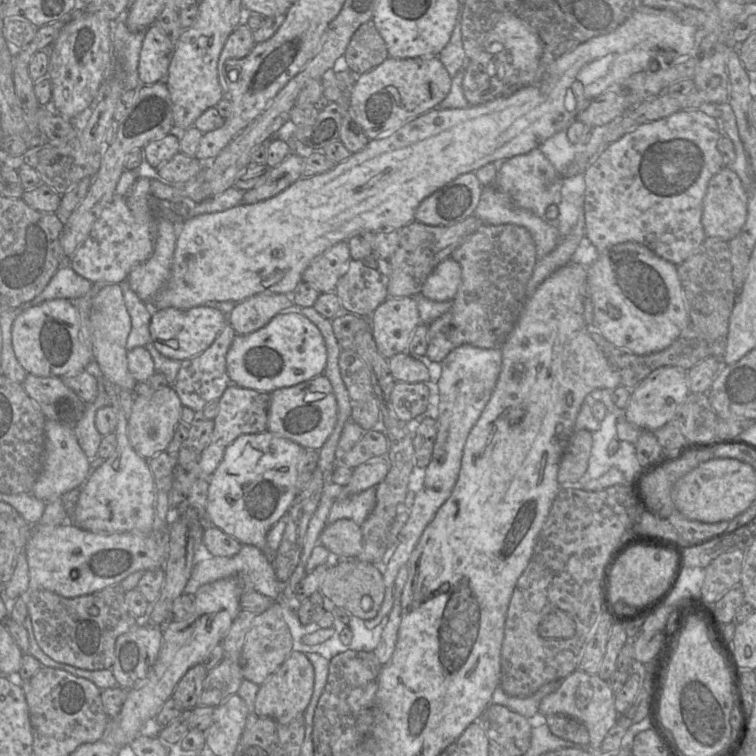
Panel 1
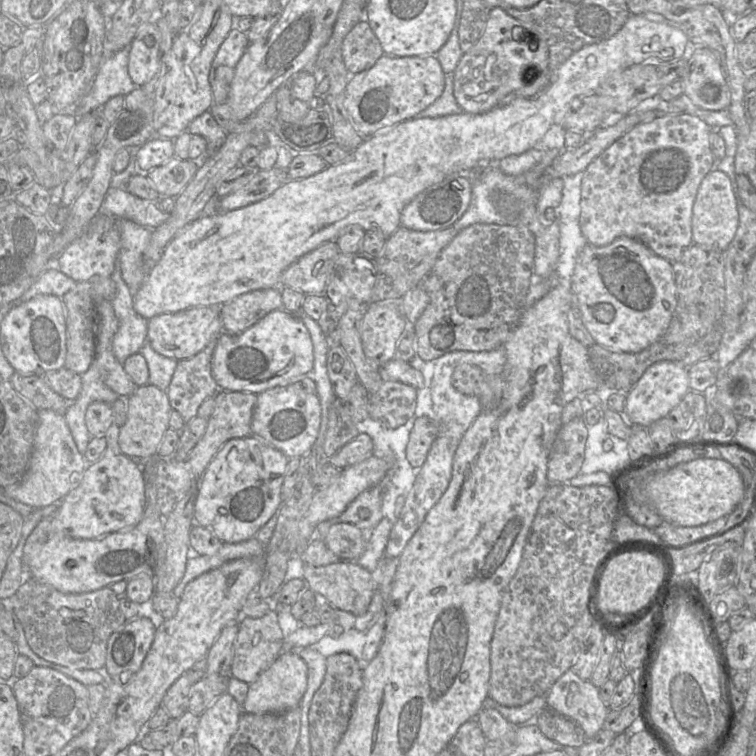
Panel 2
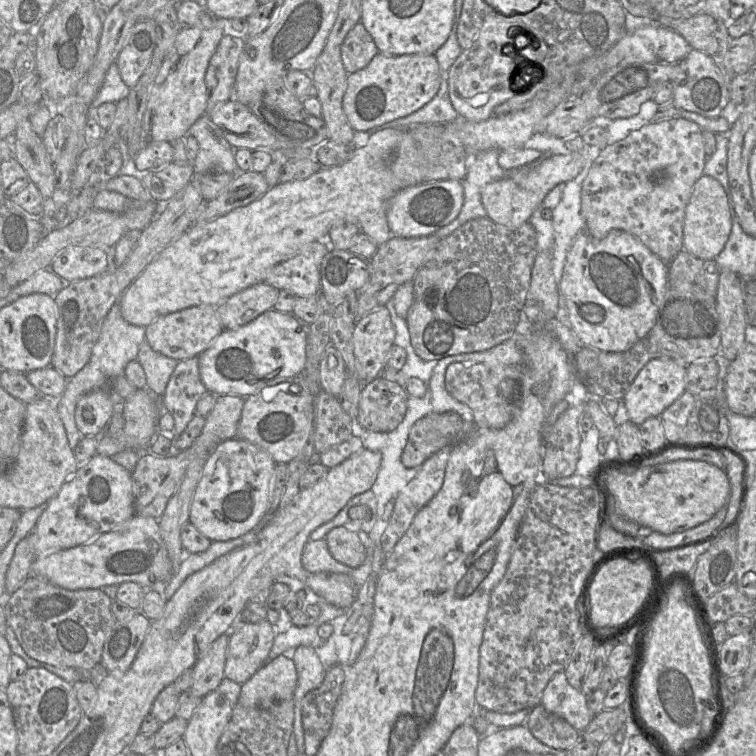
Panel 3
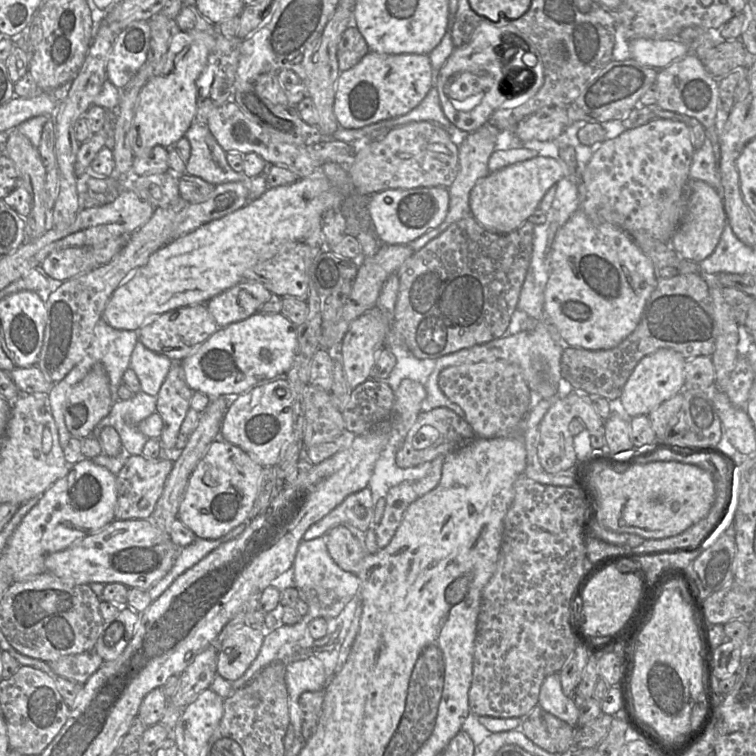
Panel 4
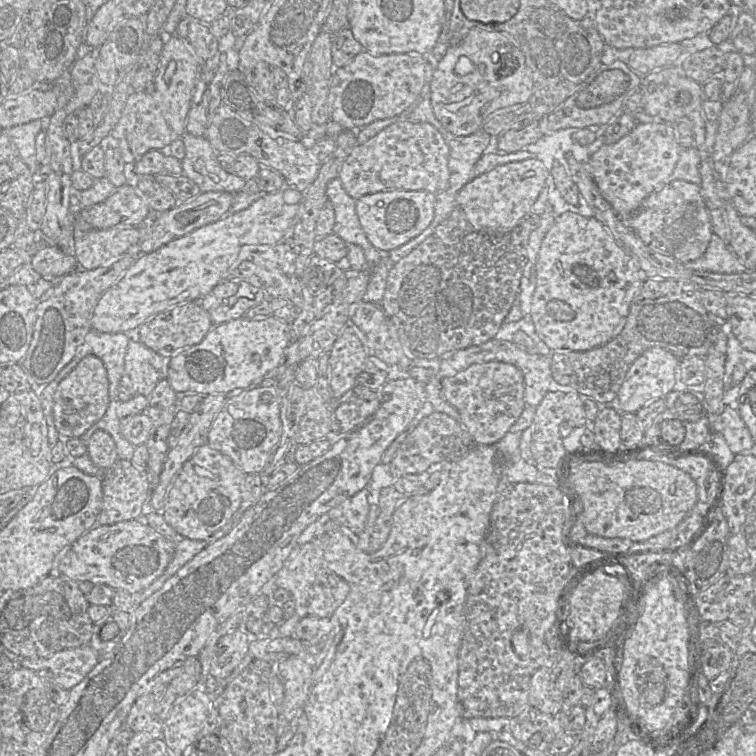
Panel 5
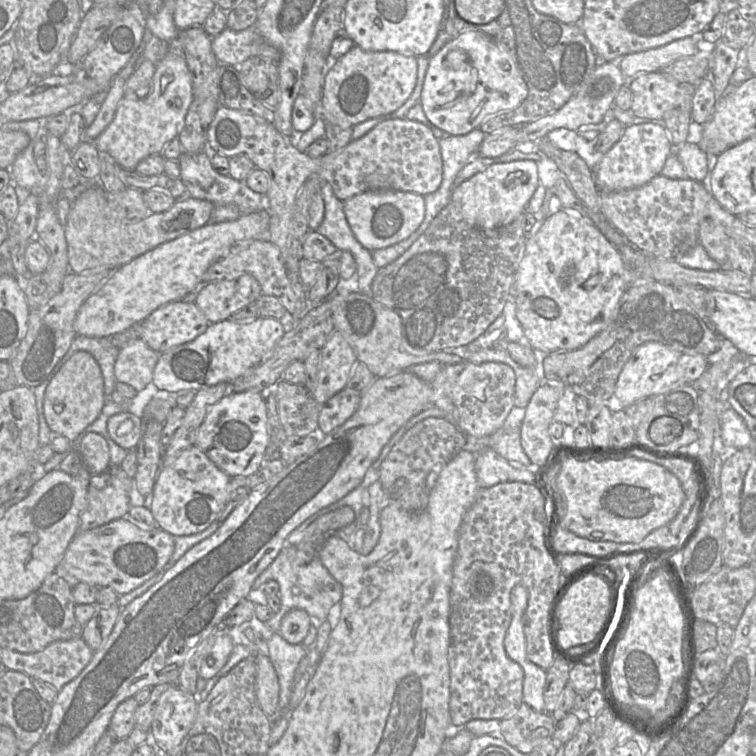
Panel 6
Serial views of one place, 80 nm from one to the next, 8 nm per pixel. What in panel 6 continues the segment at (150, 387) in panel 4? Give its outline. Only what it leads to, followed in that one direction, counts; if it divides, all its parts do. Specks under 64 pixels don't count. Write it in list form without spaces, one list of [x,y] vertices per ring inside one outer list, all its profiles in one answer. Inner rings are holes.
[[[136,339],[121,349],[114,366],[114,374],[117,382],[131,385],[137,392],[143,390],[153,380],[154,368],[158,362],[160,353],[151,349],[142,339]]]

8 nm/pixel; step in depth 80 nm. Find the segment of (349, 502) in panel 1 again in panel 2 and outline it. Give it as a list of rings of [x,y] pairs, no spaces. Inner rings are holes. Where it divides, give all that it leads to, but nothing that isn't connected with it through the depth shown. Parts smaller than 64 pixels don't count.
[[[377,484],[361,492],[340,515],[319,523],[314,538],[324,540],[327,530],[336,523],[351,523],[360,530],[373,530],[382,517],[381,490]]]

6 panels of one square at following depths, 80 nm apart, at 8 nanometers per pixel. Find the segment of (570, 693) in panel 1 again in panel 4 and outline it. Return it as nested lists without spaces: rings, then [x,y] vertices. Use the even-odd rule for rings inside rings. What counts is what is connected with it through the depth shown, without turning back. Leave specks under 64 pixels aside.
[[[559,672],[548,675],[540,688],[538,706],[572,727],[577,727],[579,709],[573,697],[566,696]]]

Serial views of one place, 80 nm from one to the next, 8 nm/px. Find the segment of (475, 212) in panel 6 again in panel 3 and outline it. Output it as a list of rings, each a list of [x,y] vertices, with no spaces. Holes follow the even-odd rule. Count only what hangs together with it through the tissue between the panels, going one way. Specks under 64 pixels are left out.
[[[571,152],[563,155],[553,155],[540,159],[538,162],[522,166],[513,171],[507,171],[510,175],[488,183],[481,191],[482,204],[486,210],[487,218],[494,223],[517,228],[529,221],[531,215],[541,204],[548,192],[559,183],[566,183],[577,176],[585,166],[585,159],[579,152]]]

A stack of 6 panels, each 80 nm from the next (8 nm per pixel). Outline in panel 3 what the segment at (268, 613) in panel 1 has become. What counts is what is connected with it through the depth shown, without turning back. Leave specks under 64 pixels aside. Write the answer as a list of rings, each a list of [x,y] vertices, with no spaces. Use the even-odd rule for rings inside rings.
[[[267,619],[257,623],[237,622],[229,634],[224,676],[236,683],[243,684],[267,662],[276,635],[275,625],[272,625]]]

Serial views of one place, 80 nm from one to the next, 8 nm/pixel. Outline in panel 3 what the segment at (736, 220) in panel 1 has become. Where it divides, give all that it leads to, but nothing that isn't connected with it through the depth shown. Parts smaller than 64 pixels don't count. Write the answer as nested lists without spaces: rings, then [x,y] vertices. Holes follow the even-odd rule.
[[[702,175],[695,183],[686,207],[683,224],[683,250],[703,259],[714,260],[723,250],[733,224],[729,195],[713,177]]]

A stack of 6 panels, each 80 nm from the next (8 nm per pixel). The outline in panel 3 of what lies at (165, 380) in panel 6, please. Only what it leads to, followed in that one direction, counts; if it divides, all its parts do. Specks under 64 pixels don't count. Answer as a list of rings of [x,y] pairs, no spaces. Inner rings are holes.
[[[270,309],[253,321],[232,330],[223,330],[199,357],[199,372],[209,393],[247,397],[264,387],[297,376],[306,362],[307,327],[294,315]]]

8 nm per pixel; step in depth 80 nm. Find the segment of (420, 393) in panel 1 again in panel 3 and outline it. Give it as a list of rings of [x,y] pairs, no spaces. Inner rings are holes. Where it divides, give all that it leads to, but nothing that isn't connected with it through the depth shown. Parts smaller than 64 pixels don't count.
[[[378,376],[362,386],[356,421],[371,431],[392,431],[404,419],[408,399],[404,387]]]

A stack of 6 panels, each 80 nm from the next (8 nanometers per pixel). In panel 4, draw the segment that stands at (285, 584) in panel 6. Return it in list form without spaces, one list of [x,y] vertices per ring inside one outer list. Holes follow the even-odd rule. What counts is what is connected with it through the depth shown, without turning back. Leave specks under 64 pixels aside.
[[[324,538],[301,541],[294,563],[295,588],[308,606],[310,621],[315,618],[330,619],[338,616],[345,605],[359,594],[359,579],[353,573],[341,569],[328,553]]]

